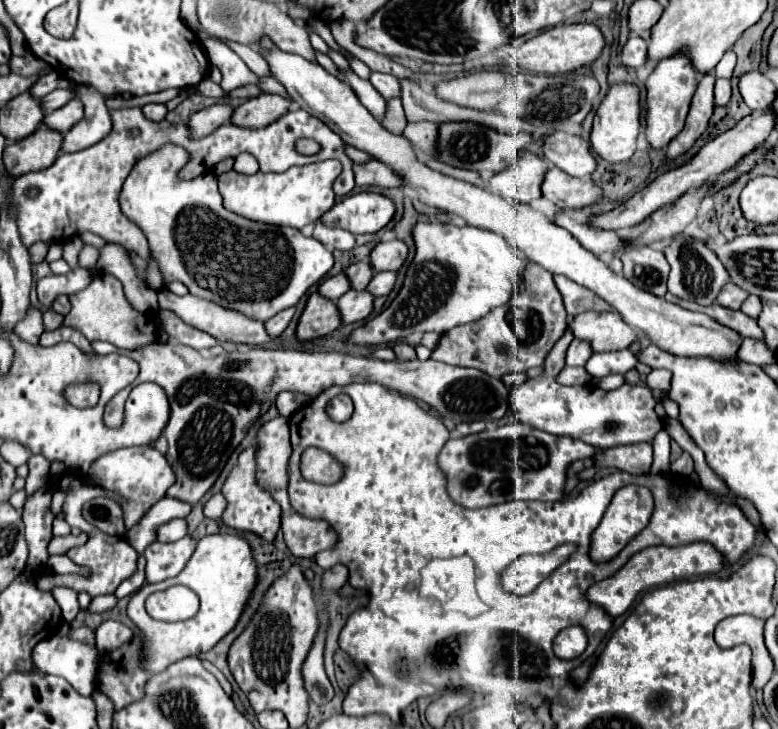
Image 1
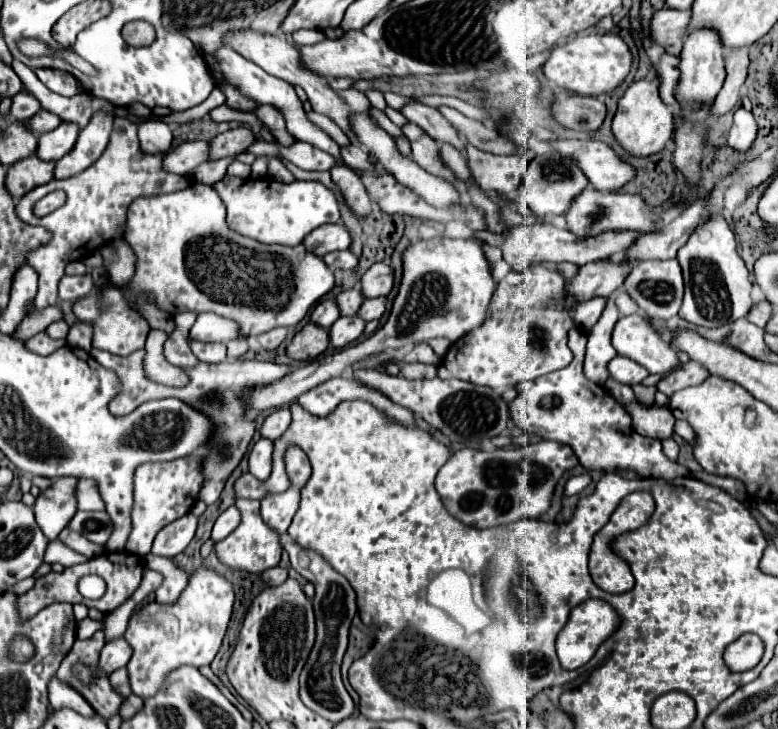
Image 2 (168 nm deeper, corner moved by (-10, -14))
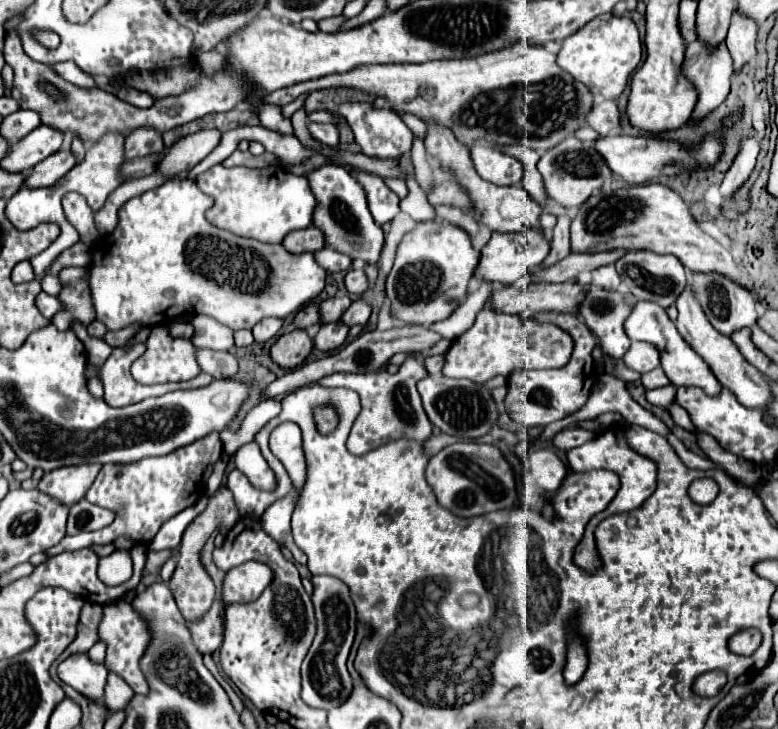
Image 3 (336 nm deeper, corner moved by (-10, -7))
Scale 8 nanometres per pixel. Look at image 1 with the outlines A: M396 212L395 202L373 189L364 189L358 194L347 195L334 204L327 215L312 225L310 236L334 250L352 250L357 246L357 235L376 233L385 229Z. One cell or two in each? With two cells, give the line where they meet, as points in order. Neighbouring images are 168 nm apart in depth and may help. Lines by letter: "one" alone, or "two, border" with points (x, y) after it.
A: two, border (320, 221), (346, 228), (357, 234)

